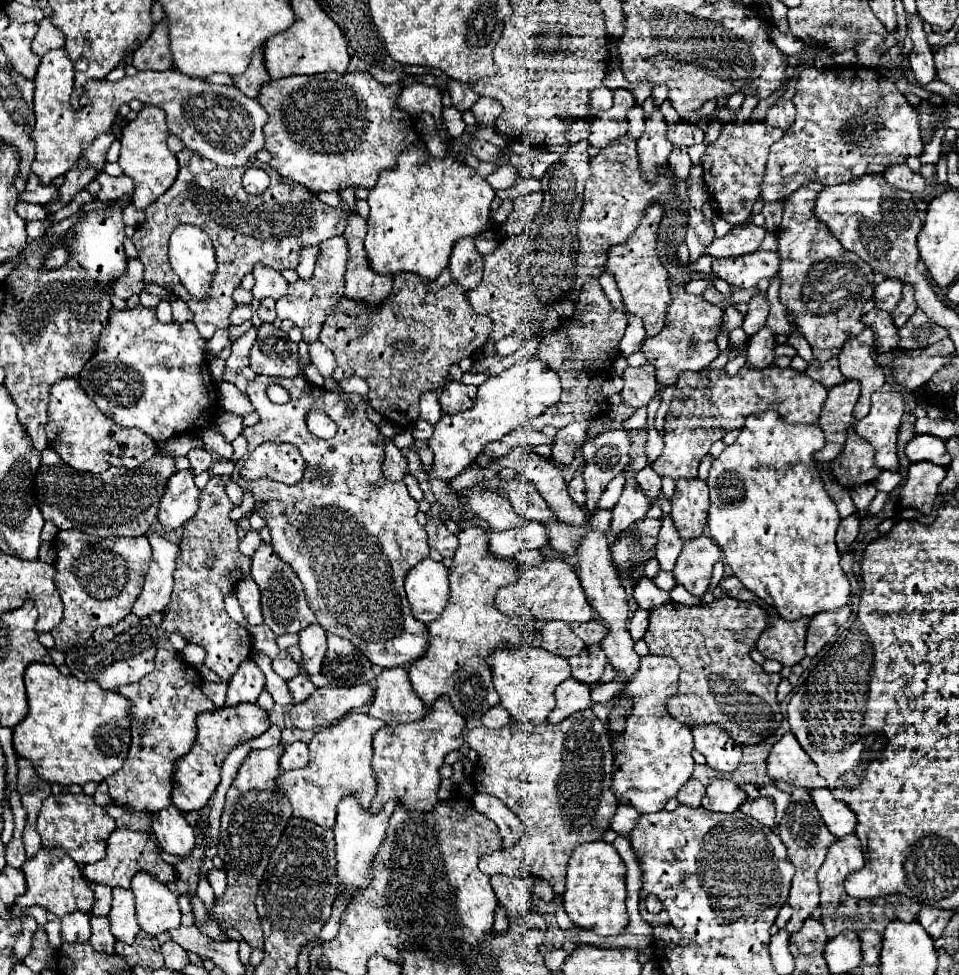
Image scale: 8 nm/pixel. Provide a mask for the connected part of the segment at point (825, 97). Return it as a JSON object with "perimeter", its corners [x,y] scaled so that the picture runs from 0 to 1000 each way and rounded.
{"perimeter":[[[844,69],[835,75],[831,95],[827,99],[831,120],[819,134],[816,143],[805,149],[794,190],[796,206],[821,204],[831,192],[854,186],[862,190],[883,188],[885,184],[898,184],[898,179],[921,177],[931,167],[944,167],[948,161],[958,161],[962,147],[958,138],[958,116],[935,93],[935,89],[921,79],[919,73],[902,69]]]}

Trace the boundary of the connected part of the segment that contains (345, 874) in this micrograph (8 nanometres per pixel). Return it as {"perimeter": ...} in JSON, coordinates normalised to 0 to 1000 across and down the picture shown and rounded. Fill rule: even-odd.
{"perimeter":[[[360,815],[351,828],[351,842],[347,846],[349,854],[349,873],[351,873],[351,895],[353,895],[353,916],[360,912],[368,912],[368,918],[374,910],[385,906],[385,885],[389,883],[397,863],[401,861],[401,852],[406,846],[406,838],[414,826],[414,819],[408,819],[397,828],[397,832],[387,834],[385,830],[376,828],[370,815]]]}

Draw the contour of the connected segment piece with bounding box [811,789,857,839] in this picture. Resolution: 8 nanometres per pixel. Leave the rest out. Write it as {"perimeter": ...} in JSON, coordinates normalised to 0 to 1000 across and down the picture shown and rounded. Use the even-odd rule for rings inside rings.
{"perimeter":[[[848,809],[846,811],[846,819],[850,822],[862,850],[873,858],[877,861],[879,856],[883,854],[889,854],[892,852],[892,846],[894,846],[894,838],[889,836],[889,832],[885,832],[885,826],[883,824],[877,824],[873,819],[867,817],[864,809]]]}

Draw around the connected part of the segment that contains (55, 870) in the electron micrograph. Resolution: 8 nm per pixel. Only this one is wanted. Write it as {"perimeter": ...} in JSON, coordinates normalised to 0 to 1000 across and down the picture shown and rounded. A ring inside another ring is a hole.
{"perimeter":[[[43,869],[36,879],[24,885],[22,893],[26,895],[26,902],[28,902],[28,914],[16,924],[22,932],[32,930],[32,928],[43,928],[49,934],[55,934],[59,941],[66,941],[68,936],[74,936],[78,932],[95,936],[99,916],[91,910],[91,904],[84,897],[82,889],[76,885],[76,881],[68,879],[68,875],[62,869],[59,871]]]}

